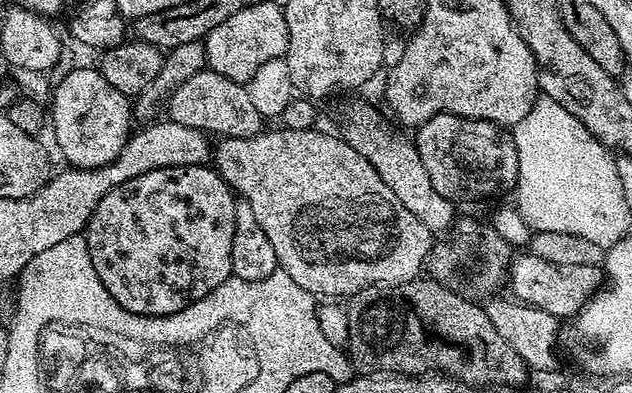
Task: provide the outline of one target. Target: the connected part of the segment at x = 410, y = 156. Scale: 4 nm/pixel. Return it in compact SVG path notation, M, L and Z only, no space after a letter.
M369 102L351 103L345 119L341 122L340 137L344 138L347 144L351 144L351 148L355 148L359 156L363 156L373 165L375 172L379 172L383 184L387 184L387 188L391 188L391 192L399 196L403 208L407 208L407 212L411 212L411 216L415 216L419 224L426 226L430 235L444 235L455 222L454 203L435 192L426 165L414 146L414 139L410 135L408 138L407 135L400 134L405 132L398 129L384 113L382 114Z

